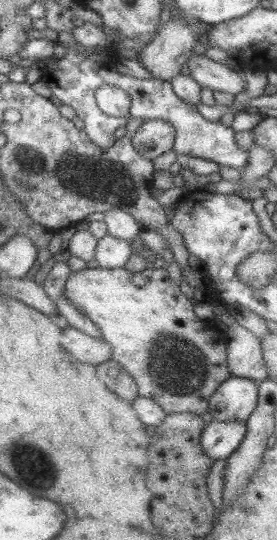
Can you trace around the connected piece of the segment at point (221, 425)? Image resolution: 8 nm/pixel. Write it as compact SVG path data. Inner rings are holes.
M212 420L203 427L199 437L203 454L209 456L213 462L225 460L240 446L246 429L245 422Z

